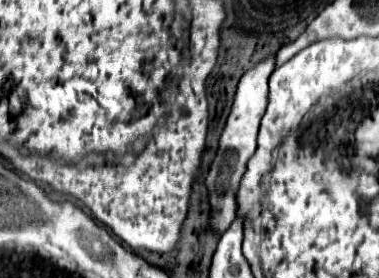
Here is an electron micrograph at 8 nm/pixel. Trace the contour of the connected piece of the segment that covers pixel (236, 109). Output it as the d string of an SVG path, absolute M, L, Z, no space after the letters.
M275 55L259 61L255 67L251 67L239 81L237 87L237 95L231 107L231 113L227 117L225 129L221 133L219 139L219 151L217 157L213 159L211 171L207 175L207 189L209 189L209 203L211 203L211 227L215 227L219 233L223 233L235 219L235 193L239 187L239 179L245 173L245 165L247 159L255 153L257 149L257 129L259 129L259 121L265 113L267 101L269 101L269 87L267 87L267 79L275 69Z

